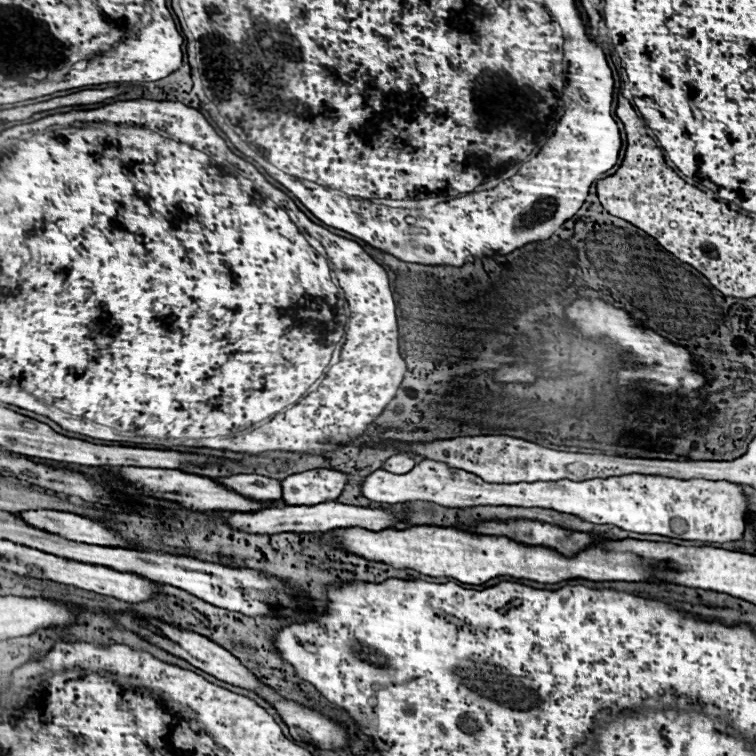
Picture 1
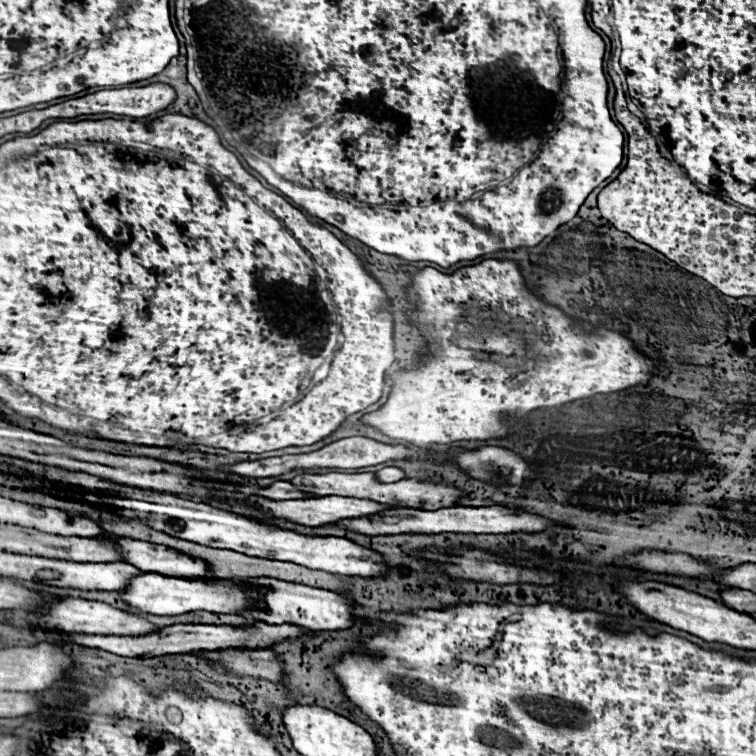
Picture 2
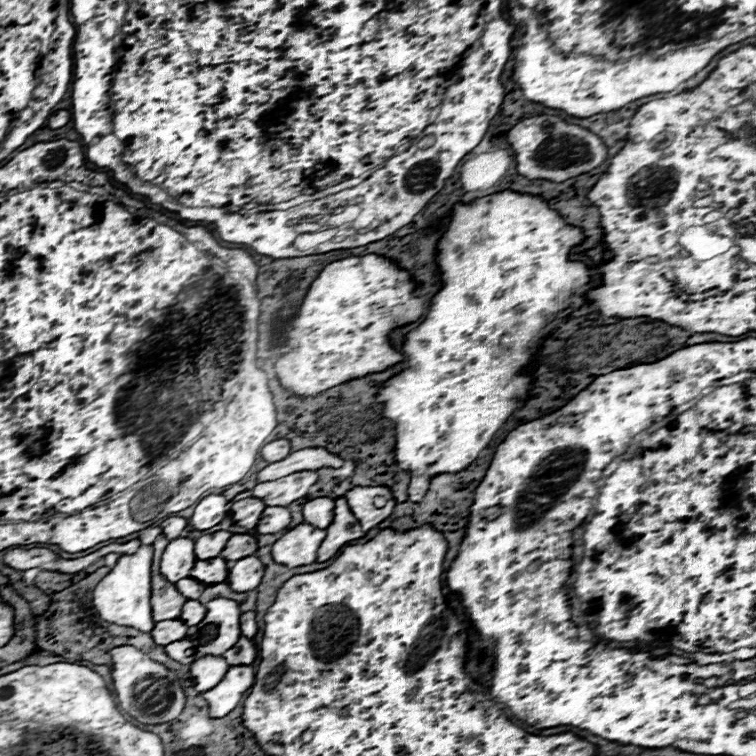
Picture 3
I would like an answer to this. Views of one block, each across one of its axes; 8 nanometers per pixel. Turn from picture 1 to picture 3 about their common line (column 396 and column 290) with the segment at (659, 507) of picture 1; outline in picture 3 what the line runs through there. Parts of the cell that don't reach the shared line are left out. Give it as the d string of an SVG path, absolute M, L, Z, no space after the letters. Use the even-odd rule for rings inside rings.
M314 470L294 472L278 480L256 484L254 496L260 498L266 506L288 506L290 502L304 498L314 482L316 482Z

